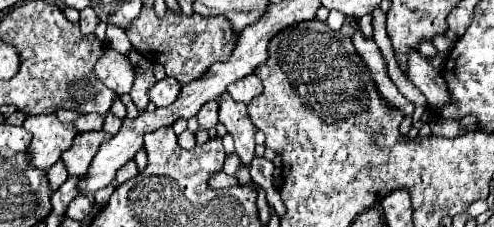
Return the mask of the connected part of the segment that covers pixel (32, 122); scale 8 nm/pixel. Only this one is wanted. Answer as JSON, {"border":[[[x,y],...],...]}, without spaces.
{"border":[[[53,113],[27,117],[23,129],[33,135],[27,149],[29,165],[35,169],[39,167],[41,171],[51,167],[61,157],[61,153],[71,147],[73,137],[77,133],[69,123],[61,123]]]}

